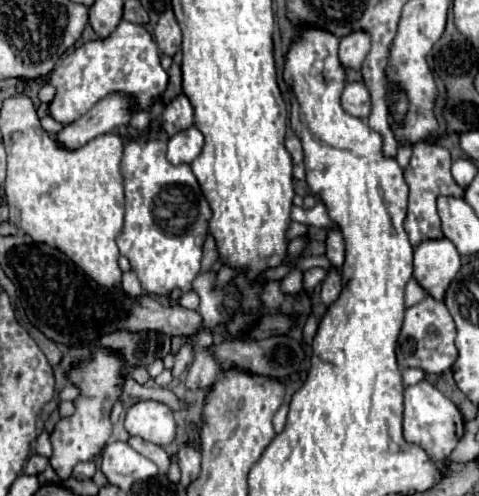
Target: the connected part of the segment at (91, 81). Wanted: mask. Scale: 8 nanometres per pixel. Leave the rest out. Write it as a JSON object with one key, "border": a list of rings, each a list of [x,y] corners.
{"border":[[[121,20],[119,26],[103,40],[93,40],[93,42],[85,42],[81,48],[77,48],[73,54],[65,56],[65,60],[61,62],[61,66],[51,74],[51,84],[55,86],[57,94],[55,100],[51,102],[51,116],[57,122],[75,122],[77,118],[81,118],[97,100],[101,100],[107,92],[127,92],[131,96],[135,96],[139,100],[139,110],[147,110],[165,90],[167,86],[167,72],[161,68],[159,64],[159,46],[155,44],[155,40],[151,38],[151,34],[145,30],[145,26],[141,24],[131,24]]]}

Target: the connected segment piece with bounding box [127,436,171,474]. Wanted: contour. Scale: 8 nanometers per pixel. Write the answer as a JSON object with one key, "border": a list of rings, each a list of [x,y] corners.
{"border":[[[129,438],[127,440],[129,442],[129,446],[133,448],[133,450],[137,450],[139,454],[143,454],[145,458],[149,458],[149,460],[153,460],[155,464],[157,464],[157,468],[159,468],[159,472],[167,472],[169,470],[169,456],[165,454],[165,450],[161,448],[161,446],[157,446],[157,444],[151,444],[151,442],[147,442],[147,440],[143,440],[143,438]]]}

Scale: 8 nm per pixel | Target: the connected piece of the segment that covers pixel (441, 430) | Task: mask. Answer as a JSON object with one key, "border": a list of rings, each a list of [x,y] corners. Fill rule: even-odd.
{"border":[[[421,380],[415,386],[405,388],[405,412],[403,412],[403,436],[407,442],[419,444],[433,460],[445,460],[459,438],[463,436],[463,418],[457,406],[443,396],[435,386],[427,380]]]}

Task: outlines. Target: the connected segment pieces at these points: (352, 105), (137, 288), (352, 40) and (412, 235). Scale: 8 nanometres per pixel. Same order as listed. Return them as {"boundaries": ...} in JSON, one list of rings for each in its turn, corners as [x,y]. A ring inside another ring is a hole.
{"boundaries":[[[[361,80],[345,86],[341,102],[343,102],[345,112],[349,112],[351,116],[367,120],[371,114],[371,92],[365,86],[365,82],[361,82]]],[[[123,272],[123,278],[121,278],[121,288],[127,296],[139,296],[143,294],[143,288],[137,280],[137,276],[133,272]]],[[[355,30],[341,38],[339,58],[347,68],[361,68],[371,50],[371,36],[365,30]]],[[[417,142],[413,148],[411,162],[405,168],[405,180],[409,184],[409,210],[407,210],[407,218],[405,218],[405,232],[411,240],[411,244],[417,246],[421,240],[443,236],[441,222],[439,222],[437,208],[435,208],[435,198],[439,194],[443,194],[443,196],[461,196],[463,194],[463,188],[459,188],[451,178],[449,150],[439,144]]]]}

